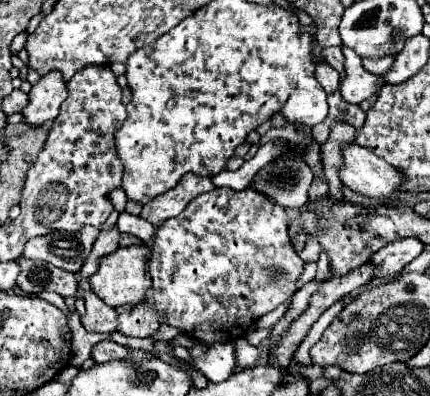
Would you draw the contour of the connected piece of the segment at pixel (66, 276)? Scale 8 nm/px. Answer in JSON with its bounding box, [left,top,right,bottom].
[17,256,77,298]

